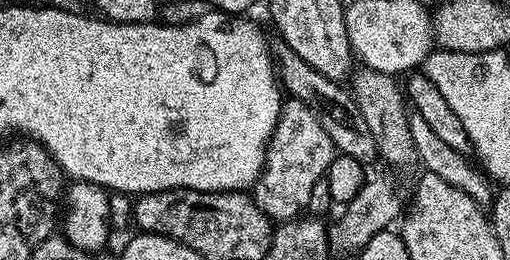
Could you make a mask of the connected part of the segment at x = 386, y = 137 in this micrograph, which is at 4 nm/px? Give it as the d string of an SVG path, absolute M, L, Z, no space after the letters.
M360 66L353 71L350 77L350 91L356 107L359 108L362 118L366 122L366 130L370 134L370 138L374 138L377 157L381 161L384 159L392 168L417 167L414 138L410 138L410 122L408 121L410 110L406 105L406 92L401 81L395 76L387 76L381 72L375 72L373 68Z

